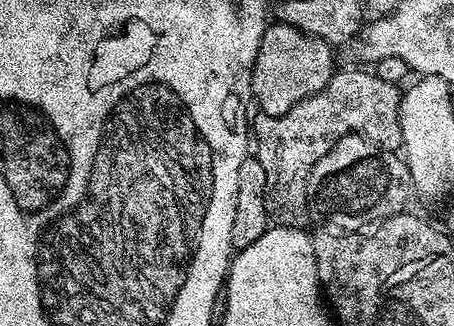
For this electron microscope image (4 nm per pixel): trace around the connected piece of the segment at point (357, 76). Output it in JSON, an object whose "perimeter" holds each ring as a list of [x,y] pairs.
{"perimeter":[[[338,69],[333,79],[315,96],[295,104],[281,116],[258,113],[251,122],[255,156],[267,172],[267,212],[278,226],[308,227],[311,207],[307,184],[311,168],[348,134],[364,134],[382,150],[401,150],[403,132],[399,124],[402,91],[393,82],[365,70]]]}

